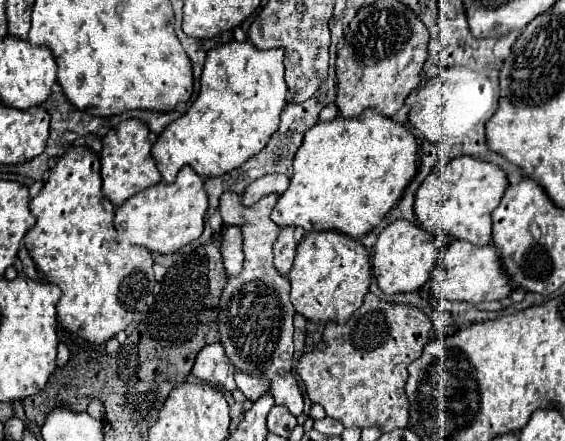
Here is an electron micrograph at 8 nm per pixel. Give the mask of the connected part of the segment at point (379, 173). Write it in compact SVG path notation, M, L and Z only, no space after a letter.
M372 108L364 110L356 118L338 116L330 122L318 122L306 132L302 146L294 156L290 188L278 198L278 204L272 210L272 220L280 226L302 226L306 232L334 228L352 238L360 238L372 232L384 214L402 198L404 188L416 174L416 158L418 144L406 126L382 116Z

